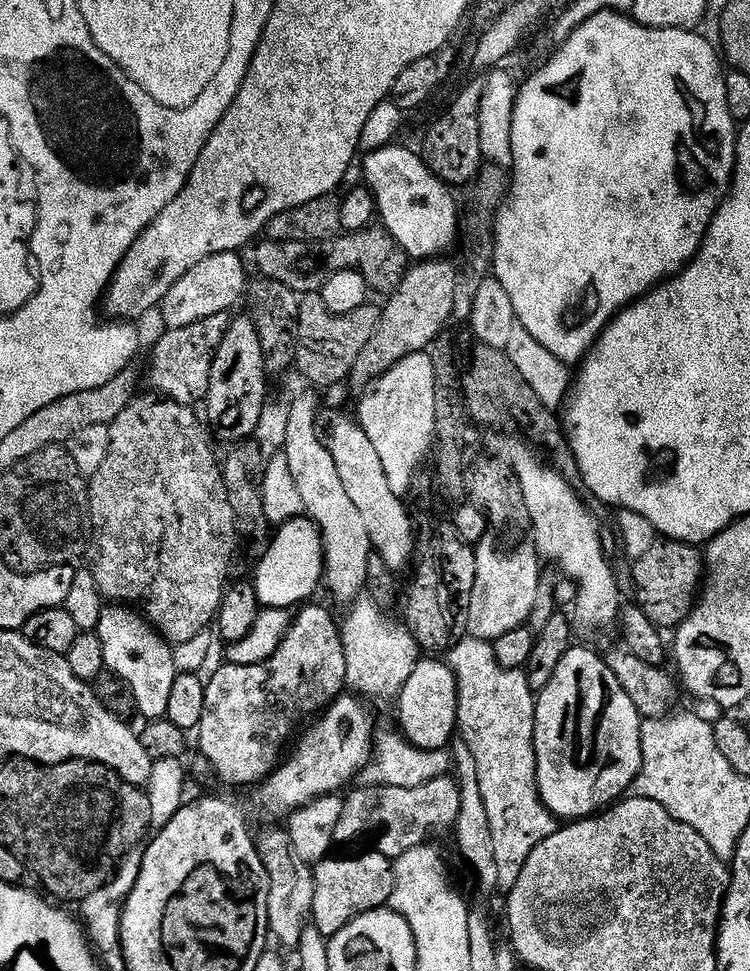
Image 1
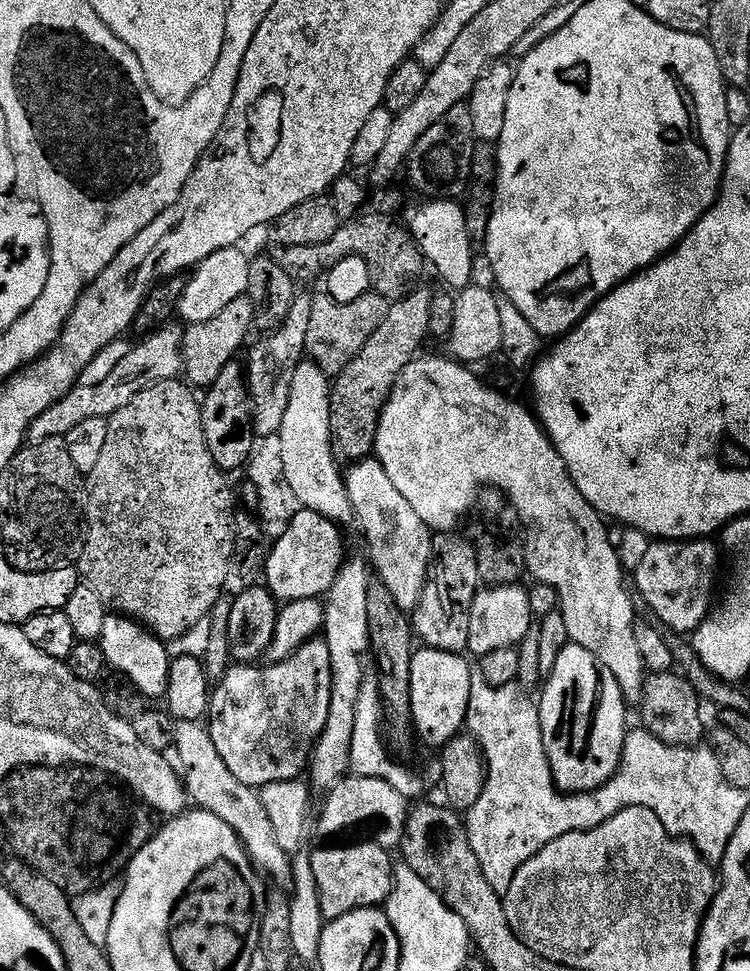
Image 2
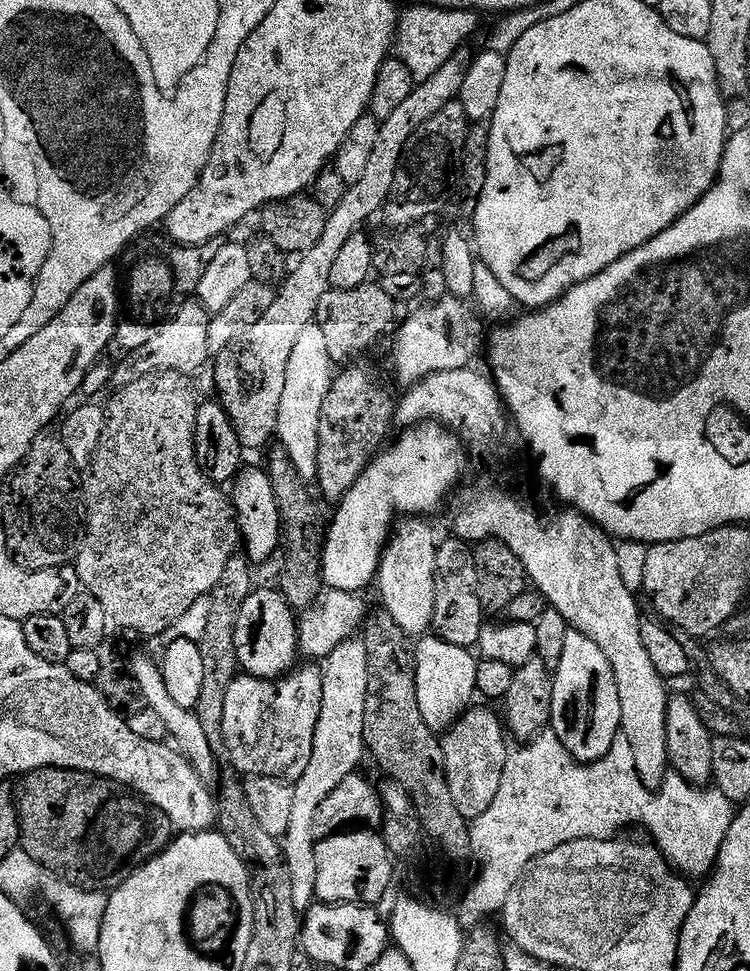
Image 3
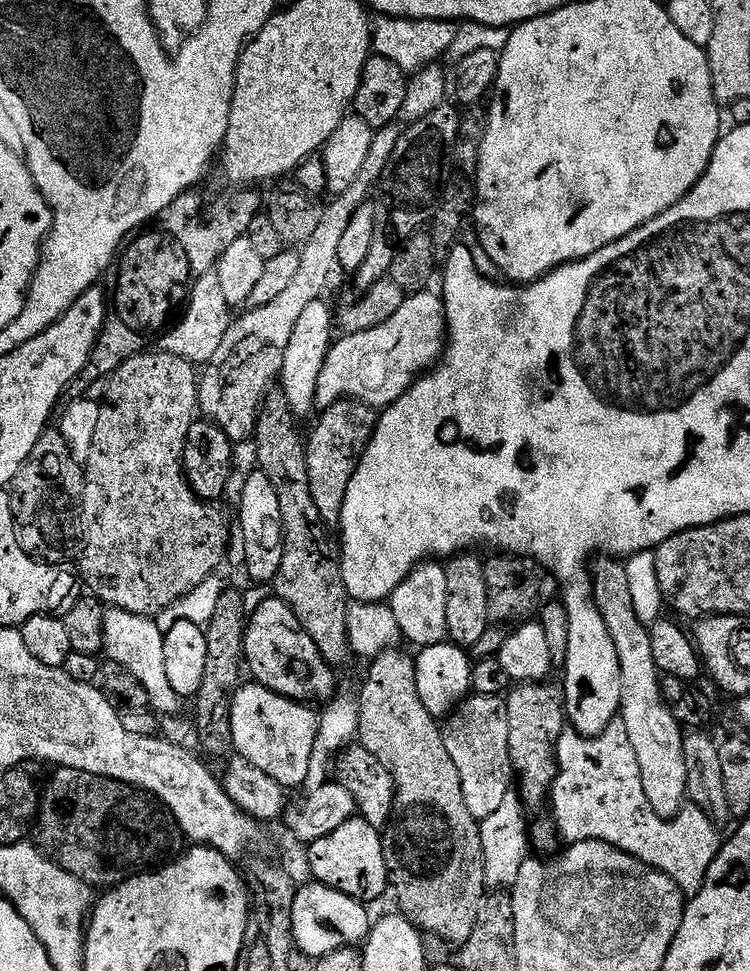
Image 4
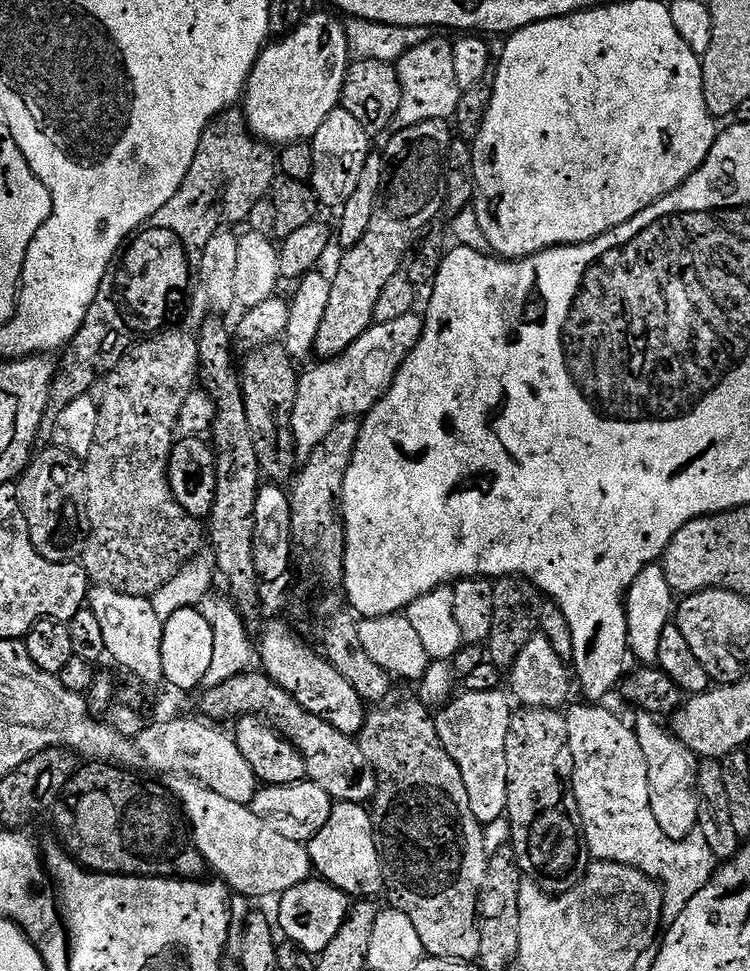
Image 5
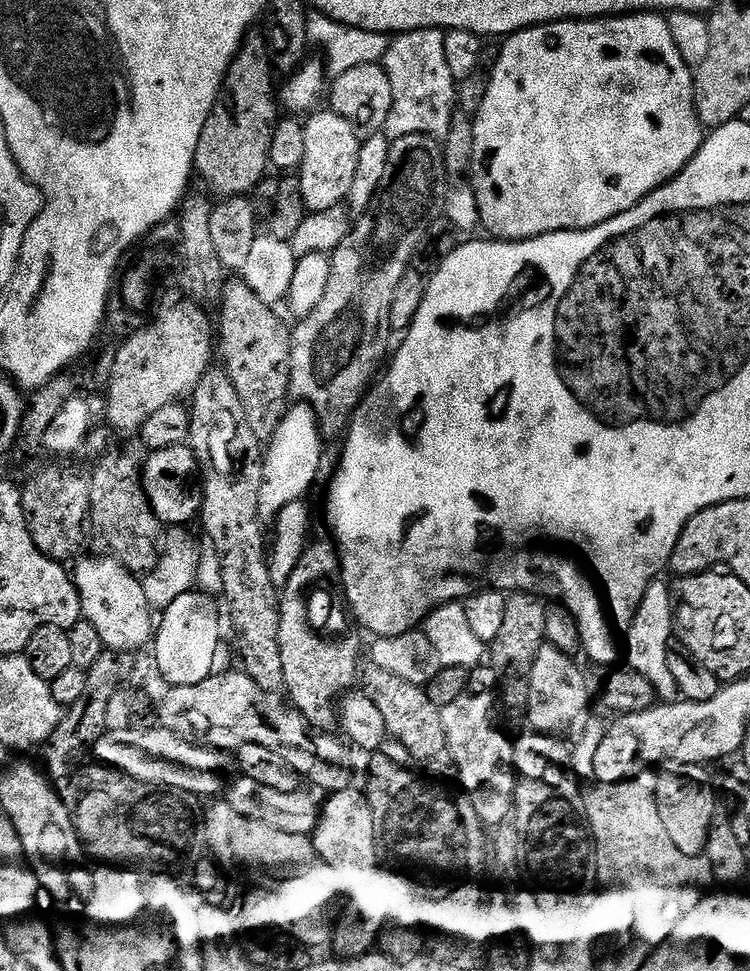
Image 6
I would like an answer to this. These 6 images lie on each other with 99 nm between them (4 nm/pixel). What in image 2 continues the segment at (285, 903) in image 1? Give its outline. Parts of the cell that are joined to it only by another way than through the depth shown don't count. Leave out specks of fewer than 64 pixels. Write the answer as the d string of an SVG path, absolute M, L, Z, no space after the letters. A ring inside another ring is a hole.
M195 720L179 721L176 725L175 744L183 759L184 767L180 775L189 801L199 811L222 818L226 826L234 829L257 869L269 872L280 884L289 883L292 880L293 857L282 846L278 846L278 837L266 814L266 806L262 806L259 791L238 782L238 778L226 770L226 762L222 762L222 754L218 754L218 749L214 747L214 738L210 738L207 727Z

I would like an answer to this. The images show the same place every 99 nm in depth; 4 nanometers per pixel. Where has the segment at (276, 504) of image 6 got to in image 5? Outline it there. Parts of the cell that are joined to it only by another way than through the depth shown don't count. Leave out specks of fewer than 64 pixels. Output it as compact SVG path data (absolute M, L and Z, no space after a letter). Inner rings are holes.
M416 312L395 321L373 323L343 354L318 362L299 375L291 418L296 451L301 457L308 457L340 419L367 415L393 384L402 362L420 340L422 328L423 317Z

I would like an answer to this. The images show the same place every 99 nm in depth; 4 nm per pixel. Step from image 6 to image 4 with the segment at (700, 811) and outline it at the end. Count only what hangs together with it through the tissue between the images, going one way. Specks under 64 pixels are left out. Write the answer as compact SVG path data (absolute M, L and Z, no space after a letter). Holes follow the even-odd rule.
M600 558L591 565L592 590L596 608L606 622L606 630L610 630L610 638L614 642L614 650L618 650L620 663L620 681L622 682L622 698L620 699L619 719L626 726L626 735L630 738L630 746L634 746L634 758L638 758L638 770L642 774L642 790L646 794L646 802L663 820L670 820L685 807L687 797L686 763L683 757L685 733L682 725L676 721L674 714L665 706L660 696L660 677L662 673L656 669L654 654L650 651L648 628L641 623L638 614L634 614L634 602L630 598L630 582L626 579L624 564L616 558Z

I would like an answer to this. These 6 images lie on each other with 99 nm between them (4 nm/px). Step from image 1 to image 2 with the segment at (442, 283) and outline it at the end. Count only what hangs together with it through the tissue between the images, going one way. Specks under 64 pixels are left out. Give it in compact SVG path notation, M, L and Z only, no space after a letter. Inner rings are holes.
M413 290L403 300L391 305L378 330L362 346L362 350L335 377L332 384L332 405L330 406L330 430L332 431L332 450L340 462L367 460L373 455L378 434L378 421L386 406L388 396L394 390L402 370L416 359L428 327L432 324L432 296L428 292Z

